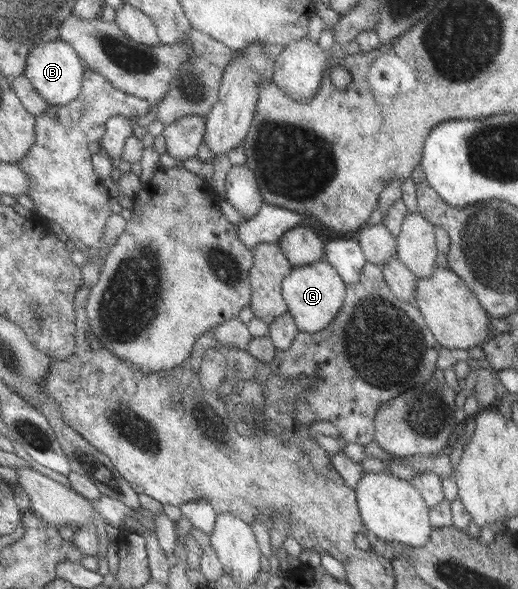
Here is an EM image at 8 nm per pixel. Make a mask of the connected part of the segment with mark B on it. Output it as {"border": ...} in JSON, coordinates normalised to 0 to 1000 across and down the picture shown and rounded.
{"border":[[[112,66],[104,71],[85,71],[62,80],[54,93],[52,119],[46,122],[58,141],[77,156],[77,161],[104,180],[124,180],[147,168],[160,153],[164,134],[162,102],[137,75]]]}

